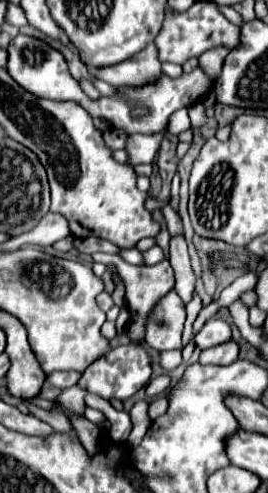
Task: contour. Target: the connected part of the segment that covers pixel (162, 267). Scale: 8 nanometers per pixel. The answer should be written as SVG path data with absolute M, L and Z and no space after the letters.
M94 254L92 256L94 262L102 262L102 264L114 264L124 286L126 286L126 304L128 304L128 310L130 310L130 324L128 324L128 332L126 336L132 340L132 342L142 342L144 340L144 322L150 314L150 310L154 308L156 300L160 300L168 290L174 288L174 270L170 266L168 260L164 262L158 262L154 266L132 266L128 262L124 262L120 256L110 256L110 254Z

